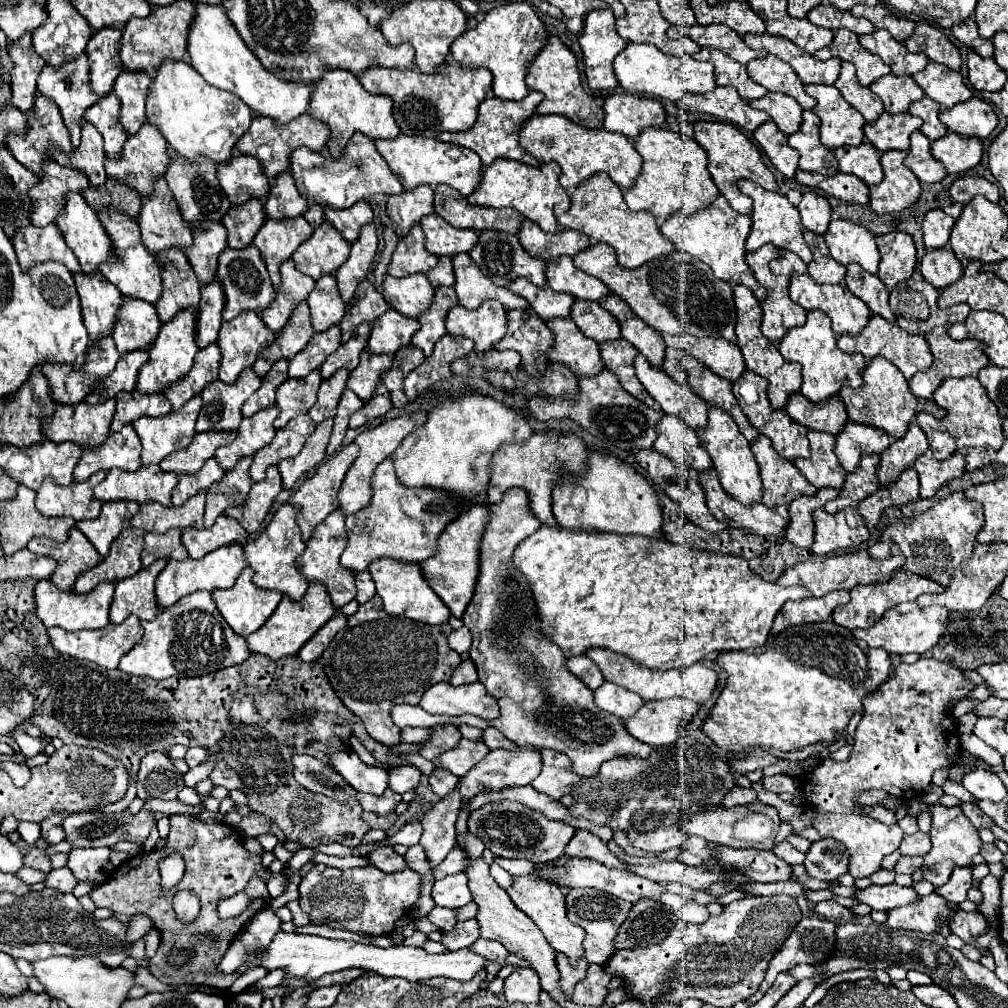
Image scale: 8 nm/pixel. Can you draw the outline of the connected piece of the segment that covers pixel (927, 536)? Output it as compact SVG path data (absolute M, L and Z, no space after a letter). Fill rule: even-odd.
M952 493L940 501L930 511L912 517L912 519L894 519L882 533L882 539L868 549L872 559L888 559L890 545L896 543L908 559L908 571L914 571L922 577L928 577L944 587L948 587L952 573L960 567L962 561L972 557L974 543L984 525L982 507L966 501L964 493Z

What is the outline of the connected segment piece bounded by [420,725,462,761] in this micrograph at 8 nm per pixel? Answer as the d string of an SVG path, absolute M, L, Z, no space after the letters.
M456 725L442 727L442 729L438 729L438 731L422 745L420 755L424 755L426 759L434 761L434 757L438 757L438 755L442 755L442 753L454 749L454 747L460 743L460 739L462 739L462 733L460 733L460 729L458 729Z

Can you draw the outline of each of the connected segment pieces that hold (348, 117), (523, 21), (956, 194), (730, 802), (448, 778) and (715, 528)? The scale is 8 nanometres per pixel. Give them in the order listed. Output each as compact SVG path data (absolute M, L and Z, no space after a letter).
M326 71L322 81L314 85L312 99L310 99L310 115L322 123L326 123L332 131L328 141L328 151L334 159L340 159L350 137L360 131L370 139L396 139L400 129L392 115L392 101L386 95L370 95L356 75L350 71Z
M510 3L510 5L500 5L496 9L490 9L484 17L484 21L478 23L478 27L468 29L454 45L450 47L452 59L462 65L462 67L486 67L494 75L494 93L500 99L506 101L520 101L528 95L528 85L526 85L526 73L530 69L530 63L536 59L536 55L544 49L548 43L548 29L540 21L540 17L534 13L534 9L524 3Z
M970 175L958 177L950 187L952 199L962 205L966 205L976 195L984 195L988 201L998 203L998 199L1000 199L998 193L1000 193L1000 187L996 183L990 183L984 177L970 177Z
M736 787L732 789L726 797L724 797L724 807L738 807L738 805L752 805L758 801L758 795L754 789L744 789L744 787Z
M434 769L434 773L428 777L428 783L432 787L432 791L442 799L446 797L446 793L452 793L452 789L456 789L458 785L458 777L454 777L452 773L442 773L442 769Z
M692 477L690 481L692 481L692 485L688 487L690 493L680 501L680 509L686 513L686 517L688 517L694 525L698 525L698 527L702 527L702 529L706 529L706 531L710 531L710 533L720 533L720 531L724 531L726 525L722 525L720 521L716 521L716 517L706 509L704 491L702 491L698 479Z

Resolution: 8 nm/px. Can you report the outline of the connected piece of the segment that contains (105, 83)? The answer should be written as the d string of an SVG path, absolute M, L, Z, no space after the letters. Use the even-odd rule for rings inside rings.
M110 27L96 31L88 41L86 55L90 61L90 87L100 97L108 95L114 89L114 79L122 71L120 47L122 31Z

